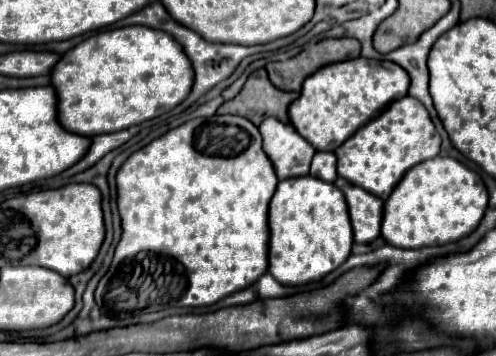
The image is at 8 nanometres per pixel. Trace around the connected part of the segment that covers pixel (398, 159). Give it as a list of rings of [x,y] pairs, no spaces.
[[[406,95],[394,101],[368,125],[360,127],[334,153],[338,157],[340,177],[348,179],[350,183],[356,183],[364,191],[386,201],[408,169],[426,159],[436,157],[438,151],[440,151],[440,135],[436,133],[426,107],[418,99]]]

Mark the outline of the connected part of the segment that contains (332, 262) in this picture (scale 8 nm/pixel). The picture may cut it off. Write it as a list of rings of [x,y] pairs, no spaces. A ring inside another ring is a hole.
[[[312,175],[292,177],[292,179],[284,179],[278,183],[276,193],[270,201],[268,227],[270,227],[268,273],[282,285],[306,285],[312,281],[320,281],[332,269],[340,267],[348,259],[352,243],[354,243],[344,195],[340,195],[340,191],[334,187],[334,183],[326,183]]]

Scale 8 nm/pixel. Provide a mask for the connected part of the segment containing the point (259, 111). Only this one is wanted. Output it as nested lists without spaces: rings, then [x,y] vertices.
[[[258,69],[248,77],[242,91],[234,99],[220,105],[218,113],[244,115],[256,125],[260,125],[266,117],[276,117],[282,123],[288,123],[288,105],[296,97],[298,93],[286,93],[276,89],[268,79],[266,69]]]

